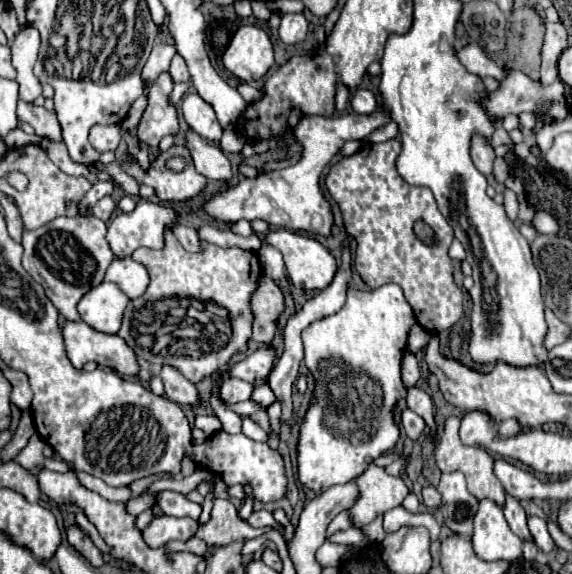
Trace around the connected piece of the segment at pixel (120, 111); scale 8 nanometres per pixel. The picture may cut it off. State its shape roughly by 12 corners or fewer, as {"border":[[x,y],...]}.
{"border":[[34,73],[56,91],[70,159],[100,159],[90,127],[120,123],[144,93],[140,73],[112,83]]}

